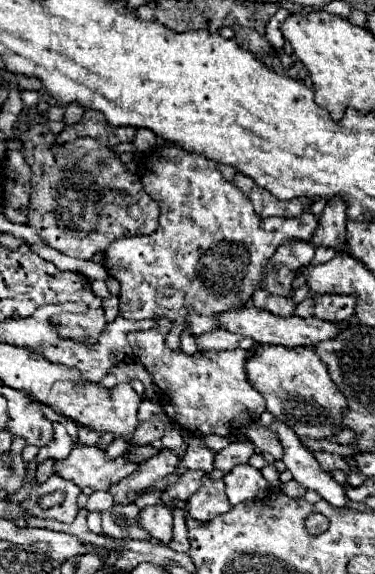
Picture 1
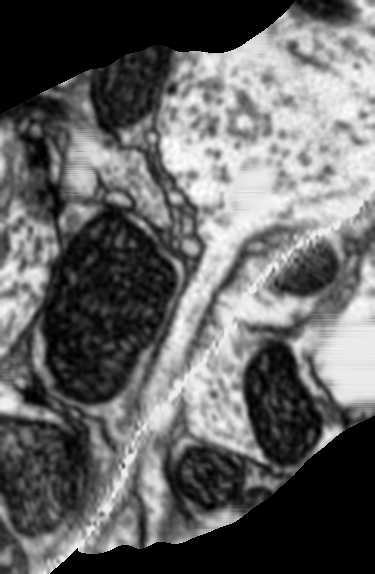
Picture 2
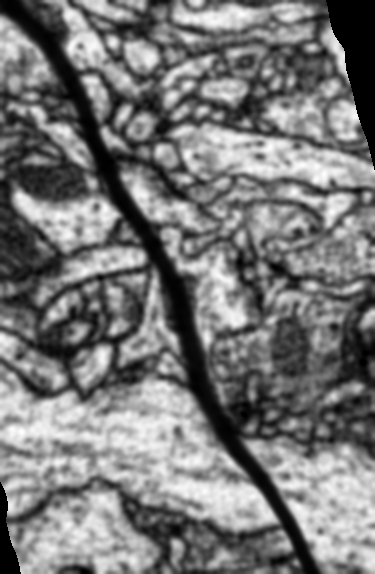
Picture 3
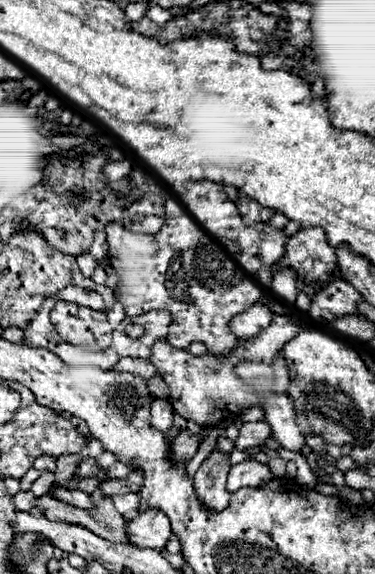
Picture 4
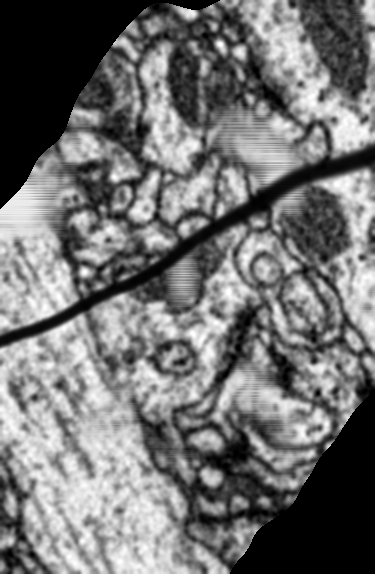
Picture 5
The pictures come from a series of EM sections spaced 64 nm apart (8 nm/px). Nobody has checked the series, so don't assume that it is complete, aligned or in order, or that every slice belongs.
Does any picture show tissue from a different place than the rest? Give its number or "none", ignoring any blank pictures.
2

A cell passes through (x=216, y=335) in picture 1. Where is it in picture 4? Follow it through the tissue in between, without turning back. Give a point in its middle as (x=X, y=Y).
(x=248, y=325)

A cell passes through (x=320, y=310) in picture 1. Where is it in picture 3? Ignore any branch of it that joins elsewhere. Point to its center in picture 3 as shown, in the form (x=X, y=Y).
(x=67, y=304)

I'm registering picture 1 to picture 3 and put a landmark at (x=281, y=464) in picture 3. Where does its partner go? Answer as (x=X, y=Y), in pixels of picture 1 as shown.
(x=123, y=101)

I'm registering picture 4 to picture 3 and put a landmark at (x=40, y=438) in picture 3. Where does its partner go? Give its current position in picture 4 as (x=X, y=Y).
(x=374, y=197)

